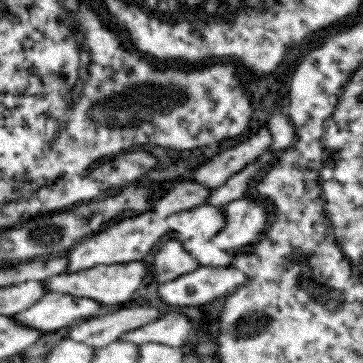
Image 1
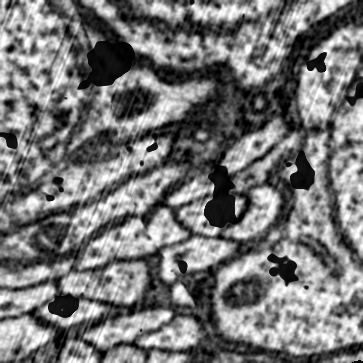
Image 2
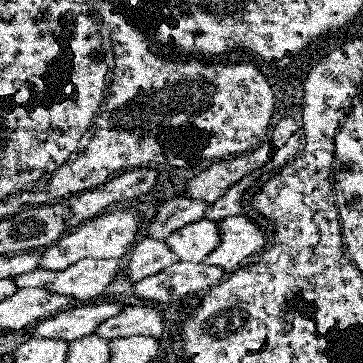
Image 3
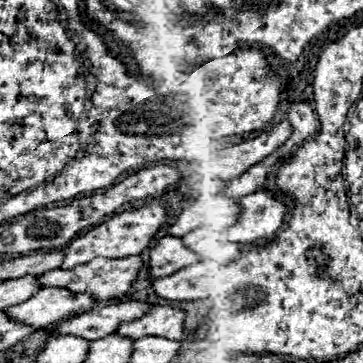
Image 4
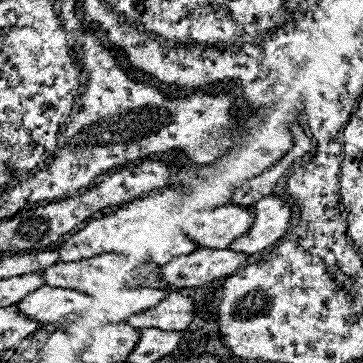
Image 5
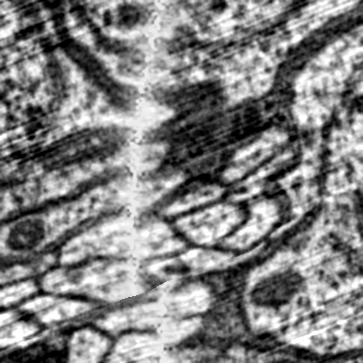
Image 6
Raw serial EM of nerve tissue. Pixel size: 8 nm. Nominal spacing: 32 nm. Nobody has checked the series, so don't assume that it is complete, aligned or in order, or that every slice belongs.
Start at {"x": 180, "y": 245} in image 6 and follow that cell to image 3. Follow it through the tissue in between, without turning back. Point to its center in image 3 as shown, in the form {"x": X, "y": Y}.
{"x": 150, "y": 257}

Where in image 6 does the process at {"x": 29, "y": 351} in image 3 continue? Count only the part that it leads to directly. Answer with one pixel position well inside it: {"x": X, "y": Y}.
{"x": 85, "y": 352}

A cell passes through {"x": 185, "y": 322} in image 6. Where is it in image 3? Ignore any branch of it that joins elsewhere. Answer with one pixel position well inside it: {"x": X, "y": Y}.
{"x": 130, "y": 355}

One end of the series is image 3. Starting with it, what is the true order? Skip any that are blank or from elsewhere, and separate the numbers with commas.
3, 4, 1, 5, 2, 6

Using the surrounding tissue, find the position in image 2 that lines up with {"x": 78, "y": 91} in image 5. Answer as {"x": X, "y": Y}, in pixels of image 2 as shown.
{"x": 90, "y": 101}

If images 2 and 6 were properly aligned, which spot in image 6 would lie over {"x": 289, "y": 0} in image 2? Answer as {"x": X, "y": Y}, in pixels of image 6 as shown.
{"x": 283, "y": 12}

